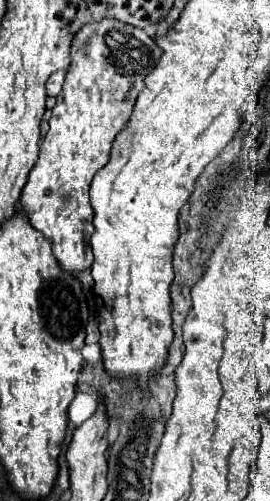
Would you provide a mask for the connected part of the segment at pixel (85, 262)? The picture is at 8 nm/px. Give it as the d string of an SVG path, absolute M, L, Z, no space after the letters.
M111 17L81 27L71 41L71 65L67 69L63 89L57 95L57 105L49 121L51 129L45 141L41 143L39 159L29 173L27 185L21 195L23 213L29 217L31 225L37 231L41 231L47 239L53 241L53 253L61 263L61 267L69 273L79 273L91 267L93 263L93 253L89 249L89 235L93 229L91 225L93 207L89 201L89 185L93 175L109 161L111 143L115 135L125 127L125 121L133 111L135 99L145 85L143 79L153 71L159 57L161 51L149 33Z

